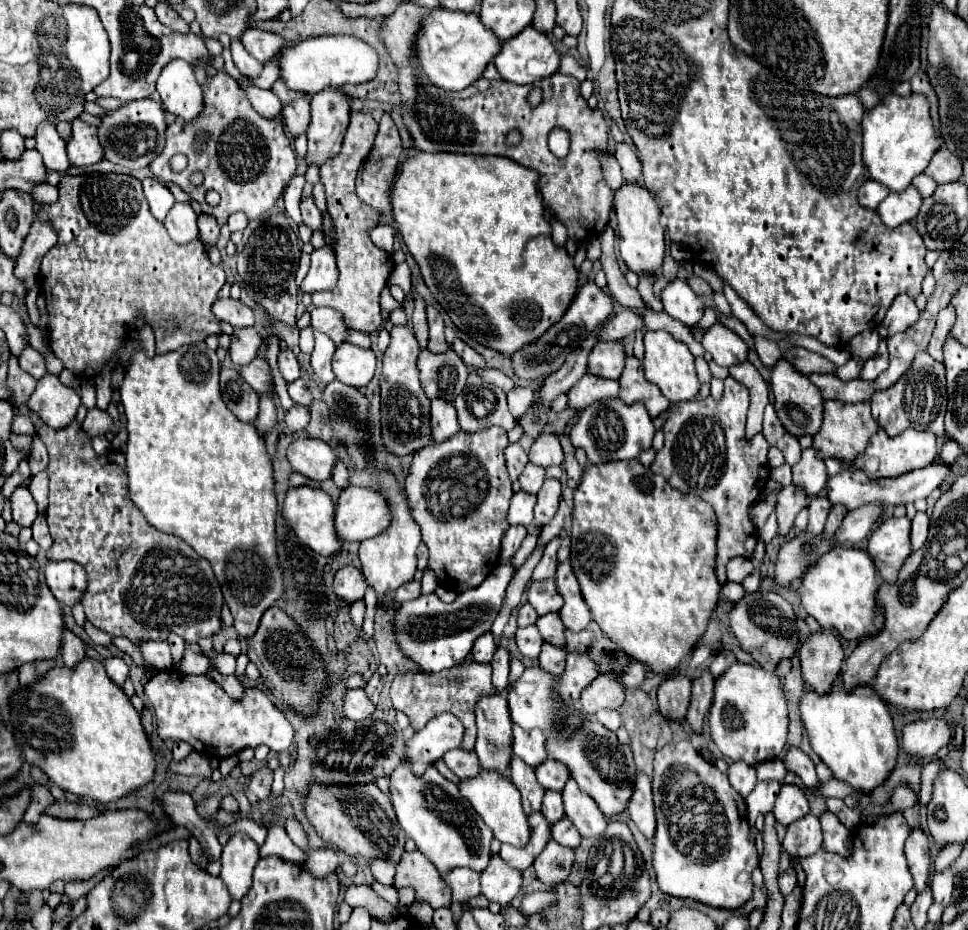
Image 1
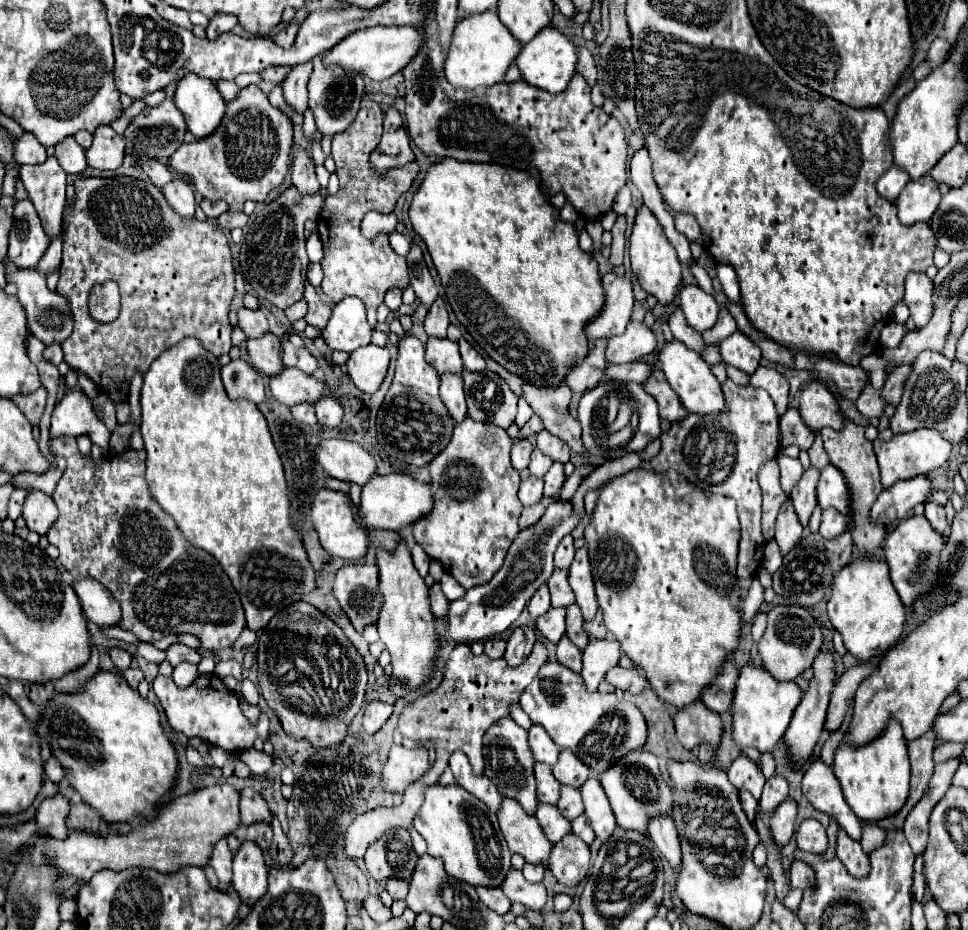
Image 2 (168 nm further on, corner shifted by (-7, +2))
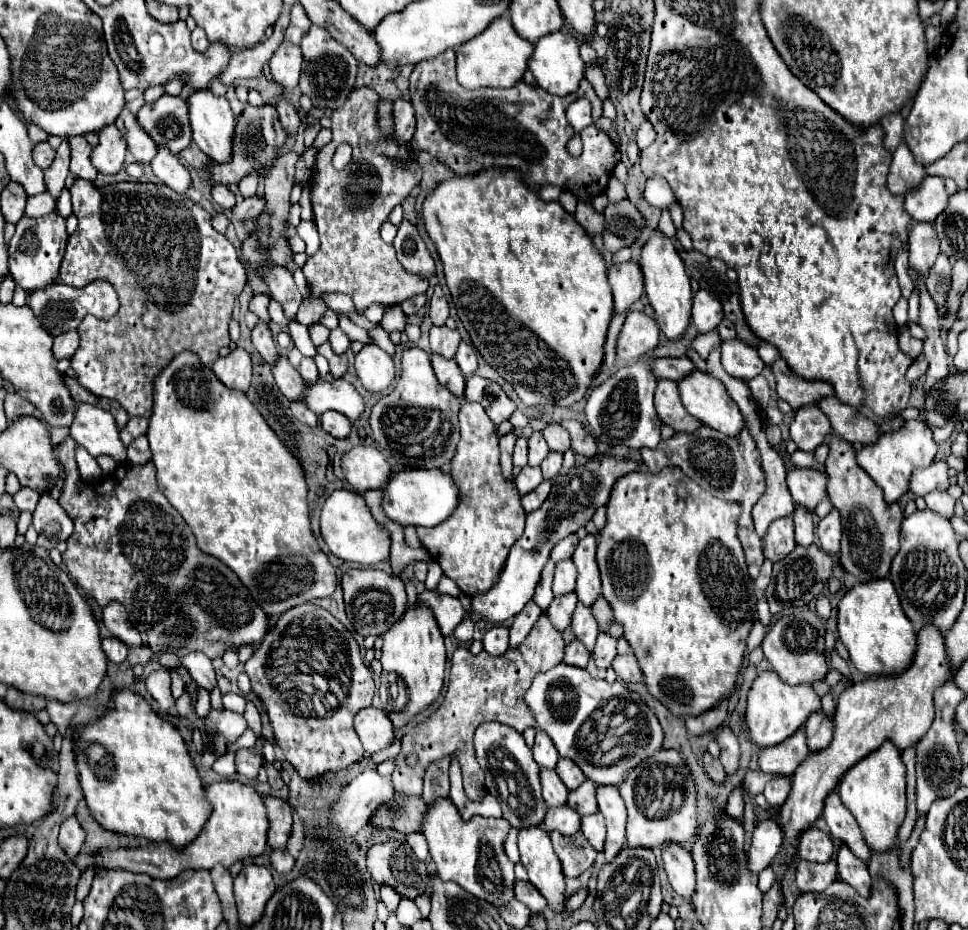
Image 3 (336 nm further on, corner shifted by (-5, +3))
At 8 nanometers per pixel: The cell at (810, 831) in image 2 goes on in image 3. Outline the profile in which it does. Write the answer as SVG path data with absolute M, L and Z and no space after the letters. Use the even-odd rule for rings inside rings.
M817 827L807 829L801 837L799 837L799 855L805 861L813 861L813 863L827 863L835 853L833 841L827 833L823 833Z

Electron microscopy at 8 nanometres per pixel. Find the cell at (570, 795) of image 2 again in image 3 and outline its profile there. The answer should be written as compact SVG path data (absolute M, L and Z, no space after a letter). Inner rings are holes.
M583 781L575 791L569 793L569 799L567 799L567 805L577 809L579 815L591 815L591 813L597 813L597 797L595 797L595 789L597 789L597 783L593 781Z

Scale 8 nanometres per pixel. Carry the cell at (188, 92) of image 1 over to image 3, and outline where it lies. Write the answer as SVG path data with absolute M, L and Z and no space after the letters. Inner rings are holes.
M195 91L187 103L189 103L189 117L191 117L195 145L209 159L213 159L217 163L227 163L227 159L233 151L233 127L235 127L235 117L233 117L229 101L225 97L213 95L211 91Z

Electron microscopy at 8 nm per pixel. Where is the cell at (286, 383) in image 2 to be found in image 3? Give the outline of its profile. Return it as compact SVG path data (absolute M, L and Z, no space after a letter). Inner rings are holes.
M345 379L339 381L317 381L305 389L305 405L321 415L325 411L337 411L357 421L365 411L365 401L359 391Z

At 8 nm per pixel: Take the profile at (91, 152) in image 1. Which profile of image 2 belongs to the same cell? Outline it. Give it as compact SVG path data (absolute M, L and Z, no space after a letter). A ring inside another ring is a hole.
M99 126L93 134L93 144L85 152L87 164L99 170L115 170L125 156L125 140L109 126Z

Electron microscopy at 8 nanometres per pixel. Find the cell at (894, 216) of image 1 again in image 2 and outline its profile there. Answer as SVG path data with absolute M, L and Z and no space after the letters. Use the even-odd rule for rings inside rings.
M921 176L915 182L909 182L901 196L897 198L897 216L901 224L927 222L935 214L939 206L941 194L937 190L937 182L931 176Z

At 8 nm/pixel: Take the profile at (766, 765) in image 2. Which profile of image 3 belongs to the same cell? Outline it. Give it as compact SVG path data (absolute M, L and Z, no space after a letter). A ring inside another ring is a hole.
M733 789L727 805L725 805L725 815L731 819L741 819L743 815L743 797L741 797L741 789Z

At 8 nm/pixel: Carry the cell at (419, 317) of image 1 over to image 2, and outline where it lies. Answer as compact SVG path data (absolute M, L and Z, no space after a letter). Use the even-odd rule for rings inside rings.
M417 244L411 246L411 252L407 254L407 264L409 264L409 278L411 278L411 288L415 290L417 298L421 304L429 310L437 298L437 286L425 266L423 252Z

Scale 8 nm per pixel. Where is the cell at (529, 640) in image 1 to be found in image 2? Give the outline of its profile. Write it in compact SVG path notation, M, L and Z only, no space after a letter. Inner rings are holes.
M551 608L535 620L537 632L551 644L557 644L565 634L565 608Z

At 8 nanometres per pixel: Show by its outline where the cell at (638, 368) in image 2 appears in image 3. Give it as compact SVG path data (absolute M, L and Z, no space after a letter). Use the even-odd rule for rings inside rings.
M677 357L677 359L653 359L651 361L653 373L659 379L671 379L671 381L681 381L687 375L691 375L697 367L689 357Z

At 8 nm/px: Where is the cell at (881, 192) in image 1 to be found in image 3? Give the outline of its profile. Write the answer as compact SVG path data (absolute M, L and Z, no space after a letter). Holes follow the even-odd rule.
M905 141L899 143L899 147L893 151L891 169L887 175L887 187L891 193L907 193L909 189L917 187L921 179L925 179L925 165L917 163L913 159L913 153L909 147L905 147Z

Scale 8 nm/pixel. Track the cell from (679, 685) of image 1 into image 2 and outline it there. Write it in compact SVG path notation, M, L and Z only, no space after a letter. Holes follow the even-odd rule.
M695 700L693 704L677 710L675 714L675 730L677 740L689 750L703 742L709 742L711 746L719 746L721 738L721 718L711 712L703 700Z

